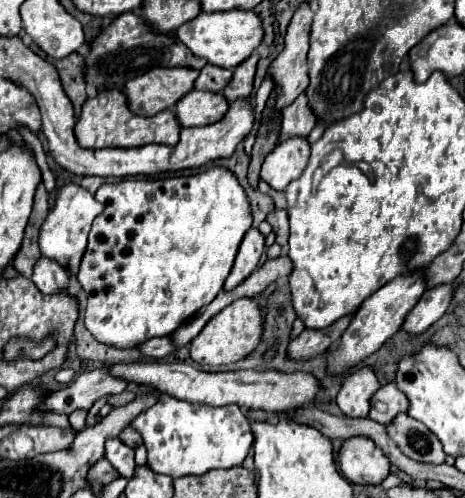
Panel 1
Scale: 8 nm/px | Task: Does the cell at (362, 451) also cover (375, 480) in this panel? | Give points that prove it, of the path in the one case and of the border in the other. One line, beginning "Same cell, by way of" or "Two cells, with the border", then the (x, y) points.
Same cell, by way of (370, 466)

